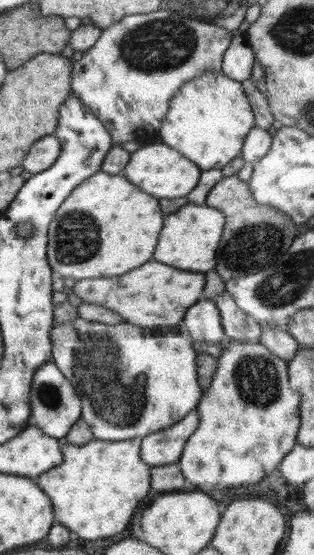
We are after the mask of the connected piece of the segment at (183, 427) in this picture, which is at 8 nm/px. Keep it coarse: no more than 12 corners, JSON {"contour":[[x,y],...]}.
{"contour":[[194,409],[141,439],[152,468],[177,463],[199,422]]}

